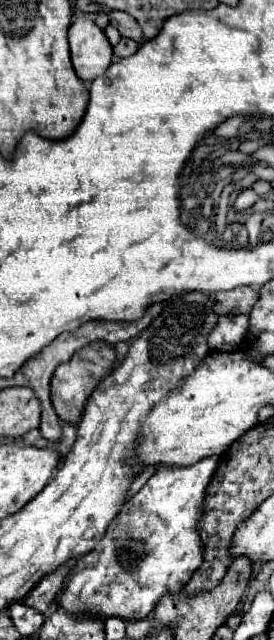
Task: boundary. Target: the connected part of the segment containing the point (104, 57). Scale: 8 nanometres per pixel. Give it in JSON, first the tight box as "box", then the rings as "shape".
{"box":[68,20,112,82],"shape":[[[74,20],[68,30],[68,40],[72,64],[80,80],[92,82],[106,72],[112,62],[112,46],[92,20]]]}

